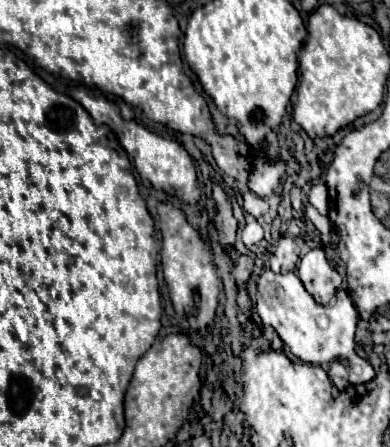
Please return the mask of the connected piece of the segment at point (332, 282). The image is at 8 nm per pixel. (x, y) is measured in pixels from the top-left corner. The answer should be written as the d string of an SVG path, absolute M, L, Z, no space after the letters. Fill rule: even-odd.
M313 248L307 252L297 266L297 274L317 304L327 304L341 284L341 276L329 264L323 248Z

